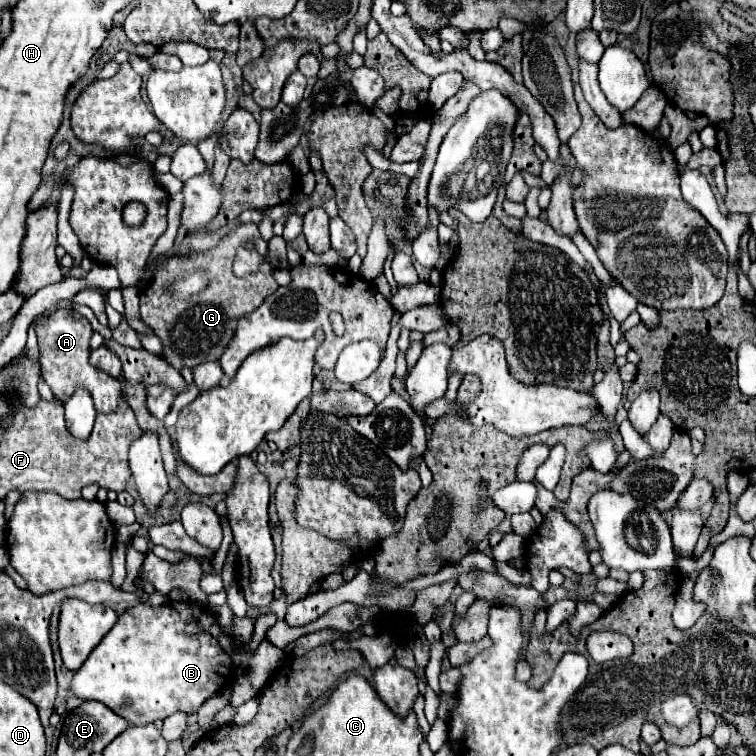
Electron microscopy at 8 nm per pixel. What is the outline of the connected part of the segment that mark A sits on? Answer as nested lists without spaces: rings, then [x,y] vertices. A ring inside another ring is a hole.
[[[59,308],[52,310],[46,319],[38,319],[35,330],[38,336],[38,346],[40,346],[42,378],[52,388],[54,396],[60,402],[66,402],[78,388],[84,388],[92,394],[92,400],[98,412],[114,412],[120,402],[122,386],[116,378],[112,378],[110,374],[104,374],[100,368],[88,362],[90,336],[92,336],[90,322],[74,310]]]

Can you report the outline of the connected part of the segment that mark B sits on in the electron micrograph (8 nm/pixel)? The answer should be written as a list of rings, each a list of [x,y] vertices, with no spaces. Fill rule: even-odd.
[[[168,602],[168,604],[162,604],[162,606],[150,606],[150,604],[136,604],[132,608],[128,608],[122,616],[118,616],[118,624],[102,638],[100,646],[96,646],[96,650],[92,650],[92,654],[88,656],[88,660],[82,664],[82,668],[74,674],[72,678],[72,684],[70,684],[70,690],[82,698],[82,700],[100,700],[102,704],[106,704],[110,710],[114,710],[118,716],[122,716],[124,720],[128,720],[130,724],[134,726],[146,726],[150,722],[158,722],[158,720],[164,720],[176,712],[184,712],[184,714],[190,714],[190,712],[196,712],[208,698],[212,698],[216,692],[220,692],[222,688],[228,688],[232,682],[234,682],[234,656],[250,642],[252,638],[252,632],[254,632],[254,620],[252,618],[234,618],[234,624],[232,624],[232,630],[224,630],[218,622],[218,618],[212,614],[212,610],[208,606],[196,606],[196,602]]]

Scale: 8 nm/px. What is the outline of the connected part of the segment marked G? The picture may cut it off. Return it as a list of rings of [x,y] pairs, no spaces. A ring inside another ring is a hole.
[[[248,222],[234,228],[232,234],[224,238],[216,248],[188,260],[190,268],[196,270],[204,266],[204,270],[208,270],[208,286],[200,290],[200,294],[190,294],[188,298],[168,298],[168,294],[164,294],[164,286],[168,286],[176,274],[172,276],[164,270],[156,272],[154,278],[140,290],[140,318],[160,338],[164,346],[162,358],[176,370],[182,370],[184,366],[198,366],[208,360],[218,360],[228,342],[234,338],[238,318],[256,310],[266,296],[276,292],[278,284],[272,278],[274,270],[270,264],[262,264],[258,272],[244,278],[236,278],[232,274],[236,248],[248,240],[254,240],[256,250],[264,254],[264,238],[260,236],[258,224]]]

